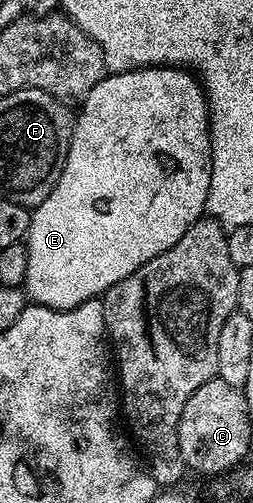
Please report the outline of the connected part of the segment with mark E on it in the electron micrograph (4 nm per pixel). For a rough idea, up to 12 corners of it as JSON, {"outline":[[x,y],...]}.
{"outline":[[177,66],[107,73],[24,239],[71,310],[172,248],[212,184]]}

